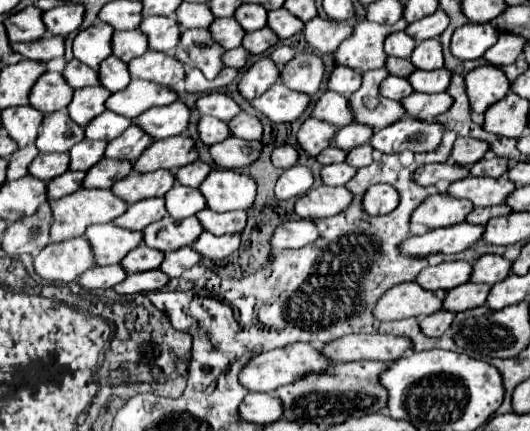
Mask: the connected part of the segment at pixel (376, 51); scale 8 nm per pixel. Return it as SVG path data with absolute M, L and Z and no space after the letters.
M398 21L396 25L376 25L376 23L356 23L348 39L344 39L338 49L332 53L336 65L346 65L358 73L368 69L384 67L386 55L382 49L384 39L392 31L404 31L406 23Z

